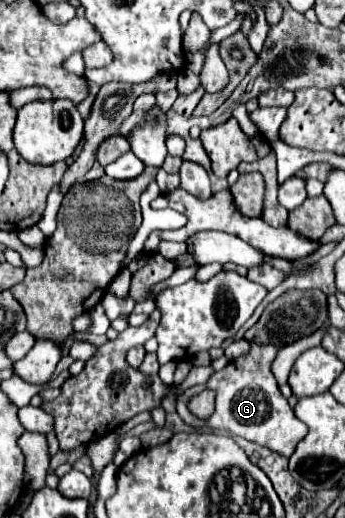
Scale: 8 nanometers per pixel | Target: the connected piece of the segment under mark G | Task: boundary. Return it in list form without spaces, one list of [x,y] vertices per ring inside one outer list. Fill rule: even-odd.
[[[252,345],[250,353],[230,361],[222,371],[216,371],[210,381],[206,385],[196,385],[186,389],[180,397],[178,397],[178,415],[192,427],[212,427],[212,429],[220,429],[238,437],[244,437],[248,441],[254,441],[258,445],[264,445],[268,449],[274,449],[276,453],[290,457],[290,453],[294,453],[298,441],[306,435],[306,425],[302,425],[302,421],[296,419],[292,407],[288,405],[288,399],[280,393],[278,383],[270,371],[270,363],[276,357],[278,347],[274,345]],[[204,389],[212,389],[216,393],[216,409],[212,413],[210,419],[202,421],[196,415],[190,413],[188,409],[188,401],[198,395]]]

